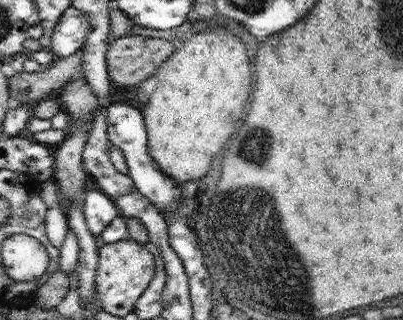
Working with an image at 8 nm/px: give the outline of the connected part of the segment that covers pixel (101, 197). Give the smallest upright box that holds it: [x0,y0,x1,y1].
[83,189,120,238]

